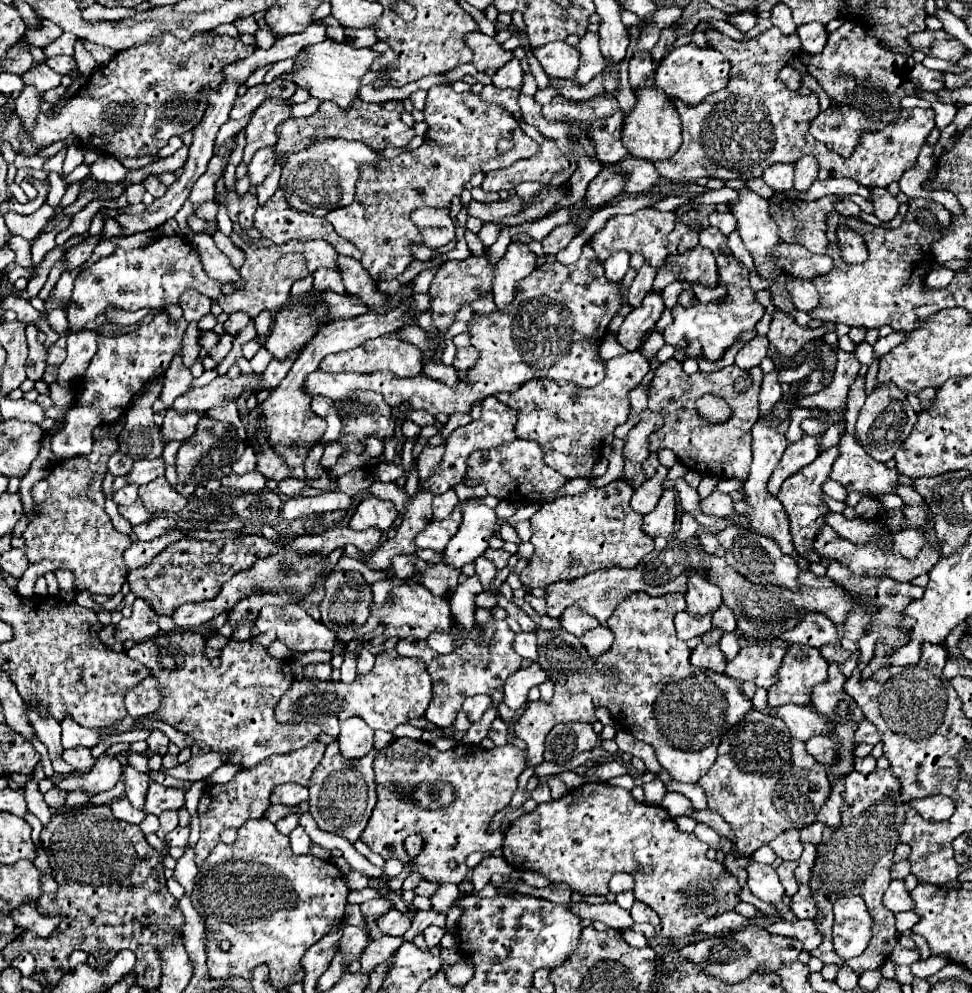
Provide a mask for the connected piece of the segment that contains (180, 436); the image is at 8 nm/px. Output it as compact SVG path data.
M167 410L163 416L163 424L161 428L161 436L165 442L171 440L179 440L183 442L185 438L189 438L195 432L195 426L199 422L199 414L197 412L189 412L189 414L177 414L175 410Z

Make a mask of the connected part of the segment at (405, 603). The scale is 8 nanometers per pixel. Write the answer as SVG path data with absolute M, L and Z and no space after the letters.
M403 584L393 588L393 598L395 604L393 606L383 606L379 612L379 622L385 624L385 636L387 638L427 638L429 632L437 630L437 632L449 632L453 626L453 618L451 618L451 608L449 608L449 600L447 598L437 598L431 594L431 590L427 590L423 584Z

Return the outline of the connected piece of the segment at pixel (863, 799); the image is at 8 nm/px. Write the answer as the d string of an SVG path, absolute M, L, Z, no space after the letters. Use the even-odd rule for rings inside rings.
M891 768L887 770L875 770L871 774L863 774L853 770L845 778L845 804L843 804L843 818L839 828L825 828L823 840L817 846L817 862L813 866L811 876L811 892L817 900L817 918L815 924L819 932L823 934L823 942L817 950L811 954L817 956L823 964L837 964L837 966L851 966L857 976L861 976L867 970L877 970L885 964L889 954L893 952L897 944L897 930L895 930L895 916L889 912L881 898L891 882L891 866L893 866L893 854L899 844L899 828L905 820L907 810L917 810L927 820L947 820L953 814L953 800L935 796L935 798L923 798L923 800L901 800L901 782L893 776ZM843 896L861 896L873 916L875 928L871 944L865 948L865 952L857 958L843 960L833 950L831 942L831 928L833 928L833 902Z

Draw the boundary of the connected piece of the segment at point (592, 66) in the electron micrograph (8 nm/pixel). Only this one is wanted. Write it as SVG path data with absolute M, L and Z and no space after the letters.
M587 32L581 38L581 42L577 44L577 50L581 52L581 64L579 64L575 82L587 84L591 78L595 78L607 66L607 58L601 54L599 36L595 32Z

